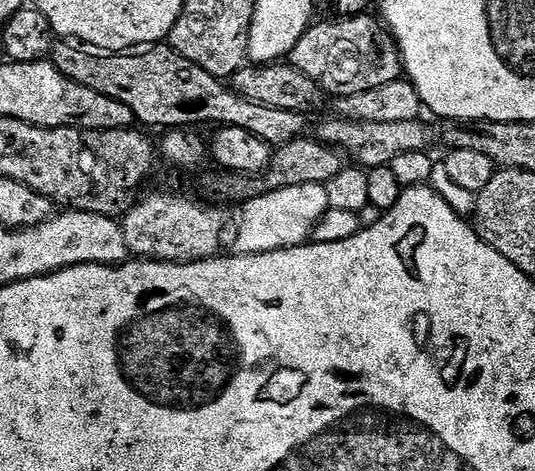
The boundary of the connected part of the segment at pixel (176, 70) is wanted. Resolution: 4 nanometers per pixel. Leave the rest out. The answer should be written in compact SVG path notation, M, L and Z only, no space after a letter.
M68 40L53 41L50 51L50 61L53 66L70 80L82 84L86 88L94 88L94 92L102 92L102 96L110 96L126 108L134 112L136 122L145 122L148 126L164 126L163 128L196 128L199 122L216 122L220 126L237 126L254 136L258 136L273 148L290 144L296 138L305 137L310 121L309 115L298 112L282 112L282 108L266 108L262 104L250 104L250 100L242 100L221 79L210 72L198 68L190 60L176 53L168 44L156 44L143 52L112 52L105 56L100 52L93 52L80 44L73 44Z

